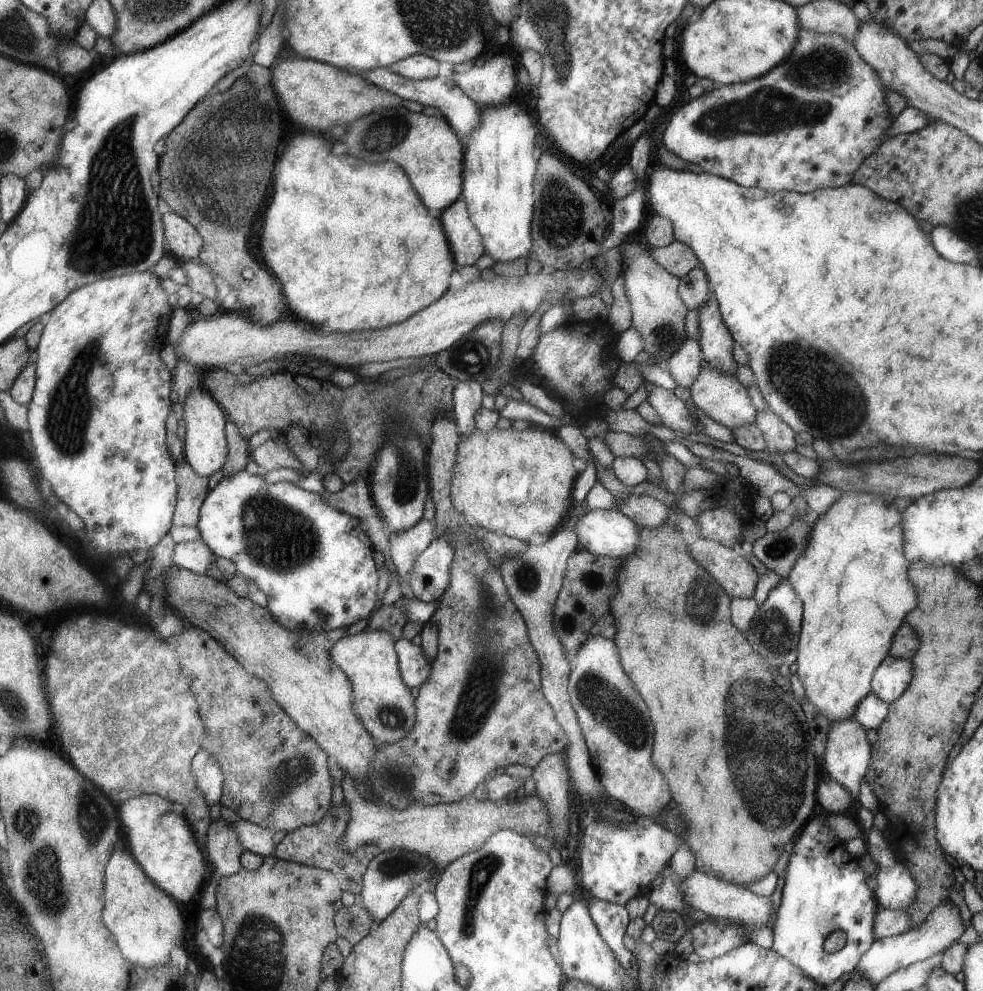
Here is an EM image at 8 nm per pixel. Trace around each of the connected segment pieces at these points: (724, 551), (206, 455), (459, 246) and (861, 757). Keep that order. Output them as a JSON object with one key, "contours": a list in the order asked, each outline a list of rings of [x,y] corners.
{"contours":[[[[698,537],[690,542],[690,553],[698,564],[713,576],[731,599],[753,599],[756,584],[760,580],[758,572],[740,550],[728,548],[714,540]]],[[[202,384],[190,390],[190,394],[184,398],[184,422],[186,422],[186,436],[184,436],[184,461],[186,461],[192,470],[196,470],[198,476],[209,478],[215,472],[218,472],[226,458],[226,416],[225,411],[218,404],[217,400],[205,391]]],[[[463,198],[452,203],[442,212],[442,226],[456,257],[458,270],[476,264],[485,253],[484,238],[469,216],[468,202]]],[[[856,716],[848,718],[848,720],[842,720],[842,722],[831,723],[823,754],[824,768],[826,768],[828,776],[842,784],[848,792],[852,792],[856,799],[860,794],[862,780],[868,774],[869,766],[872,763],[870,752],[873,752],[873,750],[870,750],[870,744],[866,740],[866,731],[865,726],[857,720]]]]}

